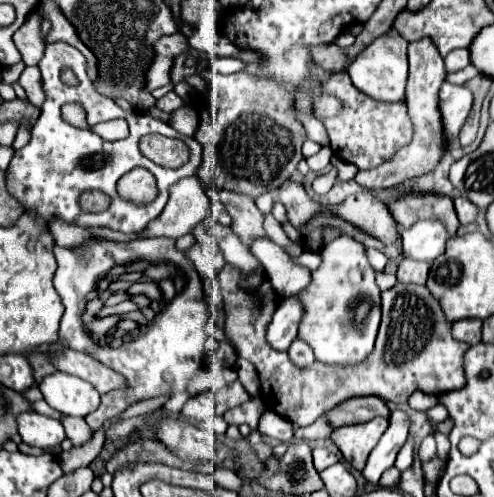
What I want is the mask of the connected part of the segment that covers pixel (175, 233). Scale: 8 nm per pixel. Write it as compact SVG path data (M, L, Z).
M184 177L170 189L170 199L156 217L156 221L148 223L148 229L142 229L138 239L148 237L168 237L178 239L192 231L196 223L200 223L210 207L208 195L198 177Z

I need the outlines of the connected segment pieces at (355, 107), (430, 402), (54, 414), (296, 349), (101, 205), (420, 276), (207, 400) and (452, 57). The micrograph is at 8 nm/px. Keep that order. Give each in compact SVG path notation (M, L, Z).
M346 71L330 73L322 83L322 89L324 93L338 97L342 101L342 109L336 117L322 119L330 137L332 151L338 159L352 163L358 169L374 169L384 161L388 161L388 157L392 157L396 149L402 149L412 139L412 121L408 117L404 101L386 103L370 99L350 83Z
M420 391L412 393L410 399L408 399L408 405L410 405L412 409L418 409L418 411L426 411L426 409L434 407L436 403L438 403L436 395L426 395L426 393L420 393Z
M44 399L42 401L36 401L36 403L32 403L32 407L34 407L34 411L36 413L42 413L42 415L48 415L48 417L52 417L52 419L62 419L64 415L60 413L60 411L56 411L56 409L52 409Z
M294 339L294 341L292 341L292 345L290 345L290 349L288 349L288 357L290 357L290 361L292 361L296 367L300 367L300 369L304 369L304 367L308 367L308 365L314 363L314 353L312 353L312 349L310 349L304 341L300 341L300 339Z
M88 191L80 195L80 207L84 211L104 211L108 205L110 205L110 197L106 193L102 195L98 191Z
M402 259L400 267L398 267L398 281L400 283L416 283L416 285L424 285L426 277L428 277L428 263L422 261L412 261L412 259Z
M204 391L202 395L192 397L188 401L188 405L184 407L182 415L188 417L188 419L204 419L204 417L210 415L210 409L214 413L214 395L210 391Z
M456 49L456 51L446 55L444 63L446 63L446 71L454 73L454 71L458 71L470 63L470 53L468 53L468 49Z

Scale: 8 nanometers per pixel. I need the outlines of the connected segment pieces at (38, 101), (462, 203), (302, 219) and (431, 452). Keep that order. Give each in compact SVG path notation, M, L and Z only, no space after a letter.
M26 67L20 75L20 85L26 91L26 97L30 99L32 105L40 107L42 105L42 81L40 81L40 71L38 67Z
M456 197L454 205L456 205L456 213L458 213L458 219L460 219L462 225L468 225L476 219L478 207L472 201L468 201L466 197Z
M288 179L288 181L280 187L280 191L278 191L278 201L284 203L288 221L292 221L292 225L294 225L296 229L300 229L314 213L320 211L320 205L314 203L314 201L306 195L302 183L296 183L296 181L292 181L292 179Z
M428 435L420 445L420 461L430 461L436 455L436 441L432 435Z

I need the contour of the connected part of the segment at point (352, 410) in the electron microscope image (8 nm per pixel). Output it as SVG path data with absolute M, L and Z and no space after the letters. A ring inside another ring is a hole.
M352 397L350 401L342 401L336 409L326 413L328 423L336 427L366 423L368 417L388 417L390 409L384 405L380 397Z

